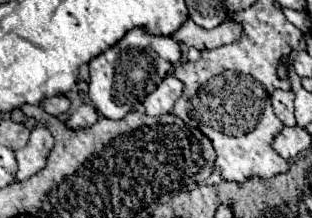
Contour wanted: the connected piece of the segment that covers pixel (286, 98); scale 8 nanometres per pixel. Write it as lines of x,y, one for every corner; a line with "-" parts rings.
274,91
272,93
272,107
276,117
284,123
284,125
296,125
294,121
294,93
292,91

